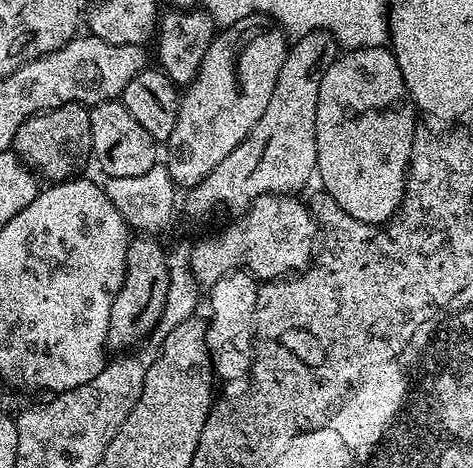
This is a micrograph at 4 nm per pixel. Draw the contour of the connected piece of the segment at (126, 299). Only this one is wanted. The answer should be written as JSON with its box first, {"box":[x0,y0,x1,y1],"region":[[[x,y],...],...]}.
{"box":[107,235,168,351],"region":[[[134,235],[126,246],[126,277],[122,280],[116,299],[112,299],[112,311],[108,319],[107,346],[114,351],[130,351],[145,342],[158,326],[168,295],[168,253],[154,235]]]}

